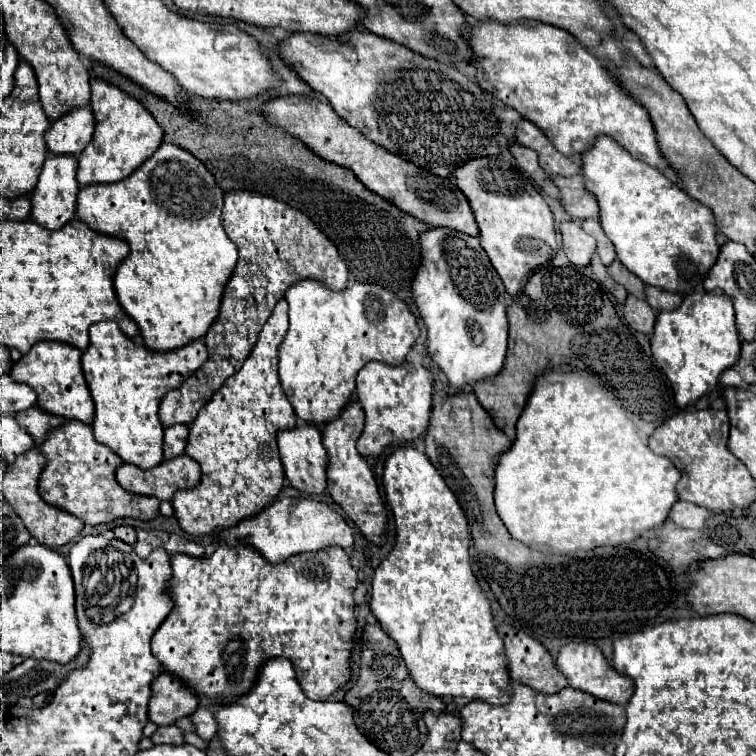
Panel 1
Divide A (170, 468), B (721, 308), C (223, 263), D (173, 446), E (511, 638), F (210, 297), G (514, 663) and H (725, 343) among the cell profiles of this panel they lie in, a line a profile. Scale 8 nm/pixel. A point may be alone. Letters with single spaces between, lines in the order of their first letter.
A
B H
C F
D
E G

